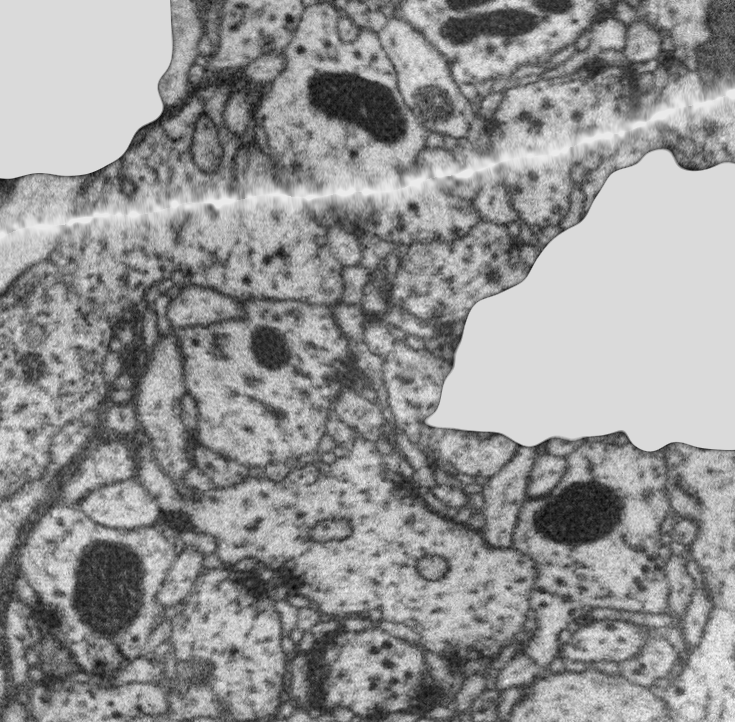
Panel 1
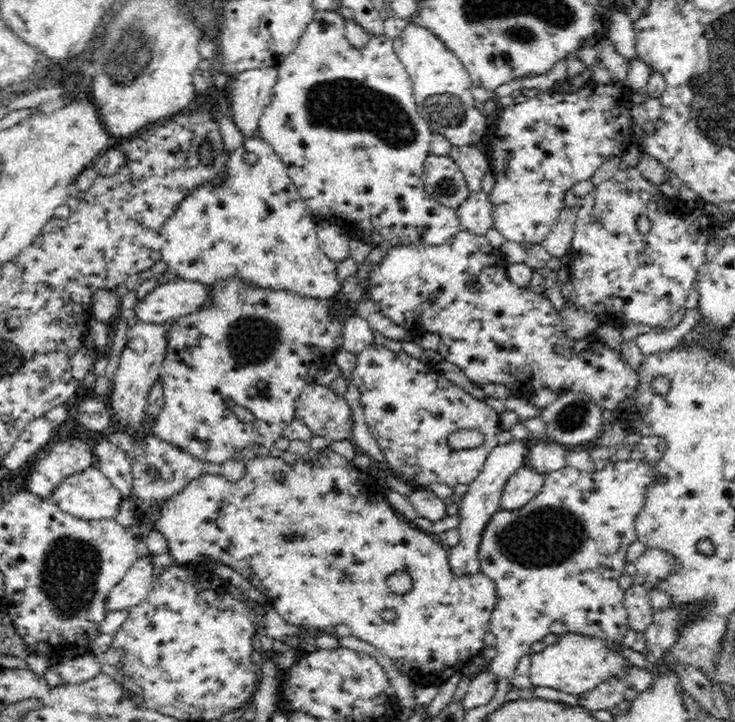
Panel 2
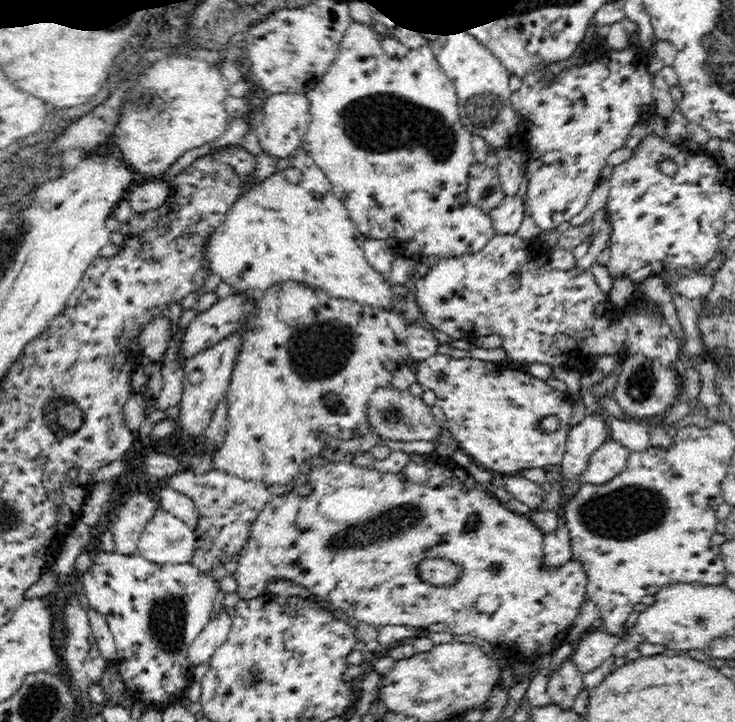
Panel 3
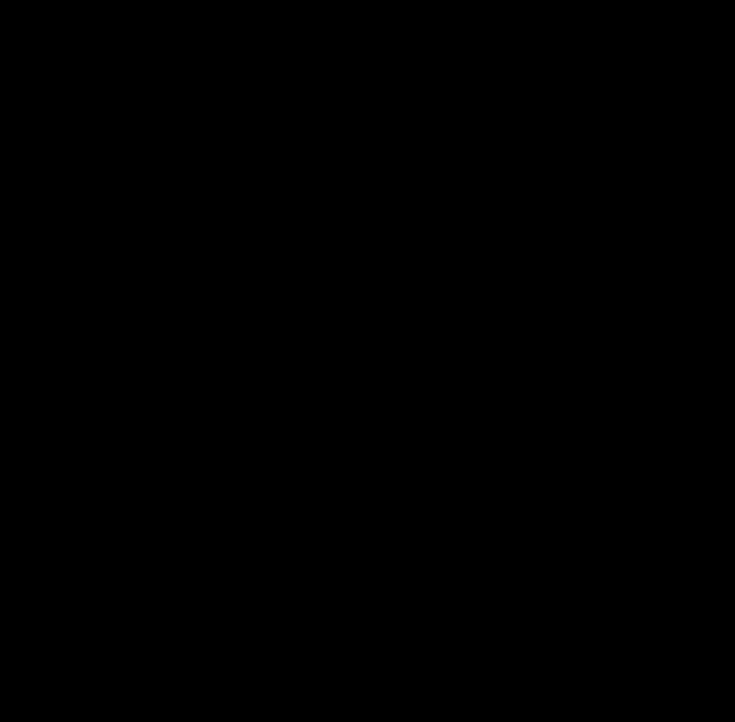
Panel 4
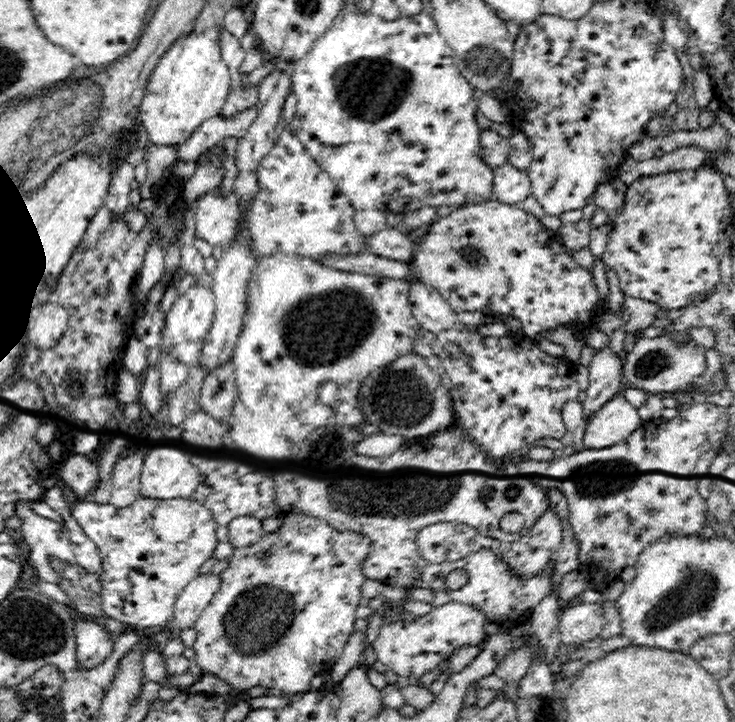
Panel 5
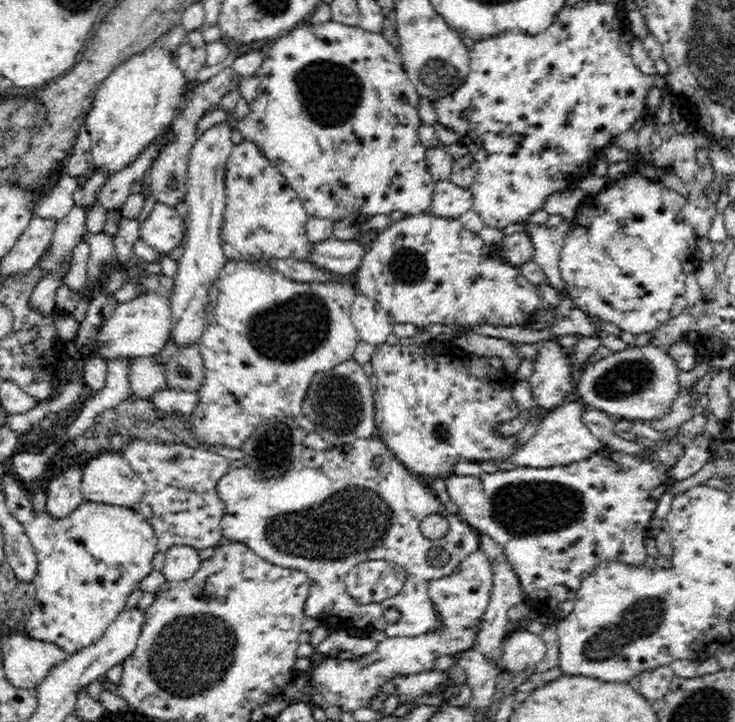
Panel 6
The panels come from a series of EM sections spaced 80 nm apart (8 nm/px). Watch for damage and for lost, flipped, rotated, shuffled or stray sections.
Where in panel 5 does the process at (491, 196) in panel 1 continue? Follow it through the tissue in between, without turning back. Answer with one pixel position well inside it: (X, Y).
(512, 186)

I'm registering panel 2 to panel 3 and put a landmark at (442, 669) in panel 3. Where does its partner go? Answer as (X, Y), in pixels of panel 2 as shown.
(342, 674)

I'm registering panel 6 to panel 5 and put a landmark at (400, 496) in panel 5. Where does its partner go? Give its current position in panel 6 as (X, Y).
(331, 533)

